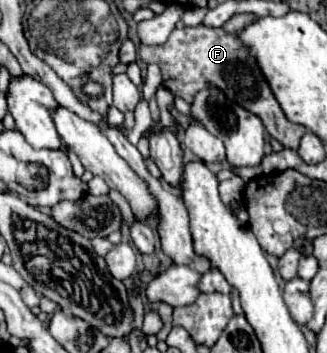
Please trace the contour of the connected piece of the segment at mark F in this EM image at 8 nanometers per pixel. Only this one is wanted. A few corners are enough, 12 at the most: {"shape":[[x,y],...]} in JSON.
{"shape":[[203,23],[141,45],[163,87],[187,103],[213,85],[255,113],[283,147],[287,121],[237,31]]}

